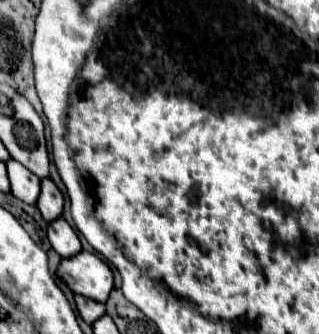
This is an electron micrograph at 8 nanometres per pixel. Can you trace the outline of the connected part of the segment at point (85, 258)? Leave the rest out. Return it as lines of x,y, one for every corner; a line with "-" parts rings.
81,251
69,259
61,259
57,275
73,293
95,299
99,303
105,303
113,289
113,273
109,265
87,251

